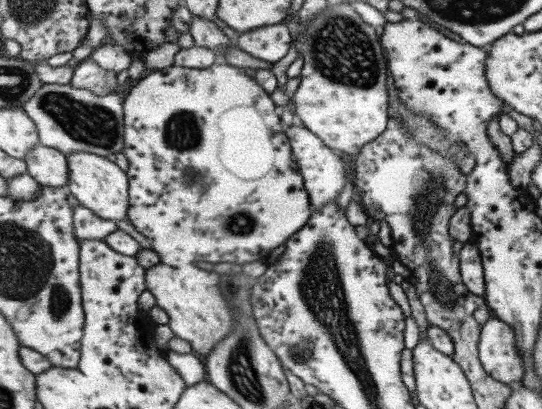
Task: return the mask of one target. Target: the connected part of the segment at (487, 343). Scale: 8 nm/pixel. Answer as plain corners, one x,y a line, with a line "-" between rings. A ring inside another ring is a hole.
490,317
481,325
477,358
496,381
508,384
523,378
525,363
515,344
514,330
498,318

